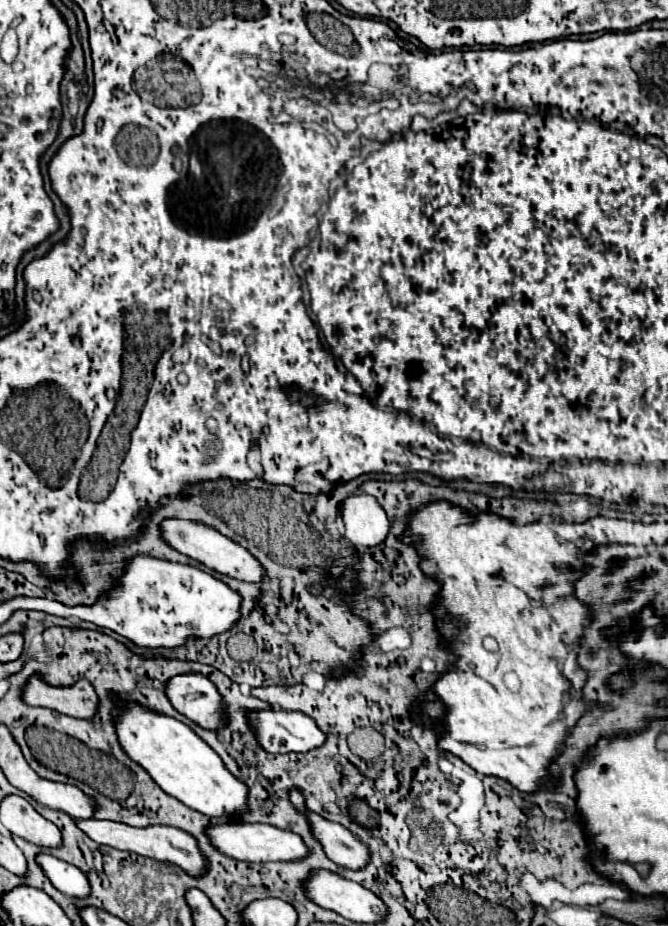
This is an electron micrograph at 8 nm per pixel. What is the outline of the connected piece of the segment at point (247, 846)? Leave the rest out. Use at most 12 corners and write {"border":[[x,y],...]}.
{"border":[[270,824],[210,826],[218,850],[236,860],[302,860],[310,848]]}

